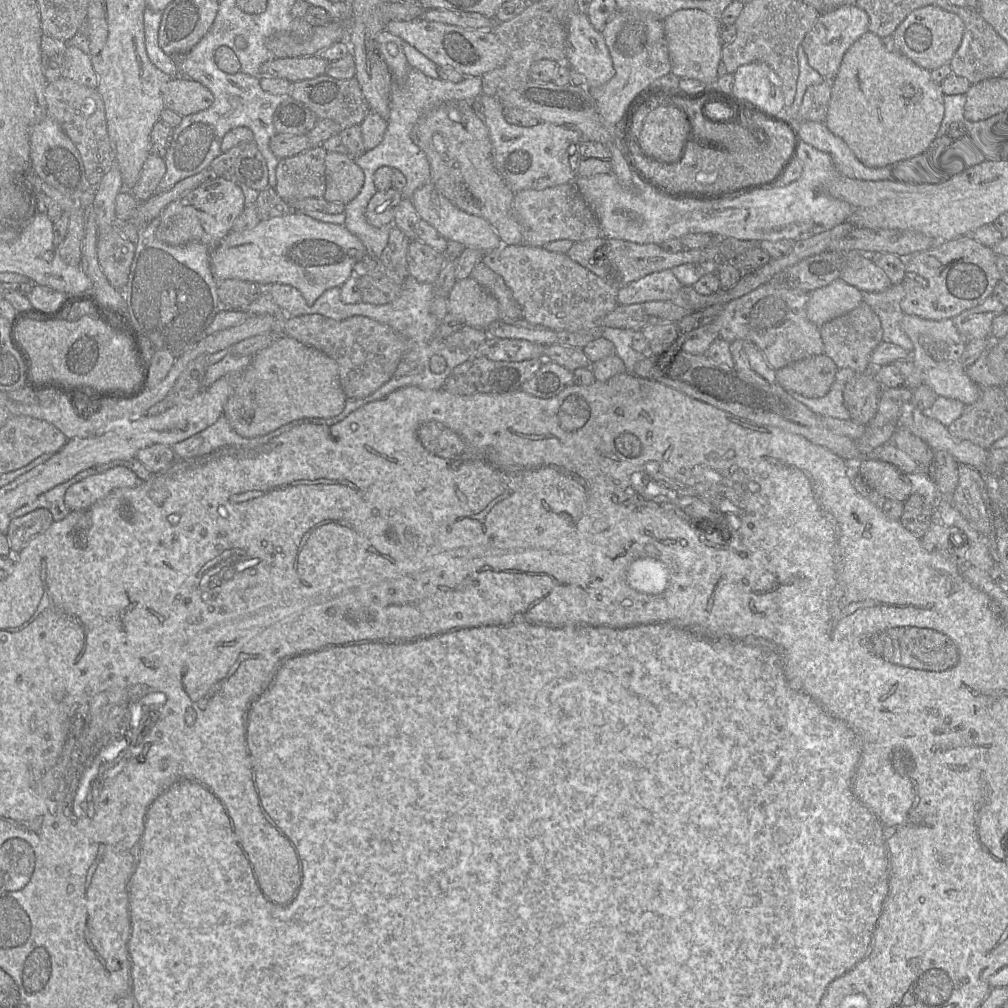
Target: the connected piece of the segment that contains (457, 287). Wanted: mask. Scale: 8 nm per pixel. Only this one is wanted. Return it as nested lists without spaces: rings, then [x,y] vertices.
[[[472,277],[455,282],[448,295],[448,307],[465,325],[476,329],[484,330],[500,318],[497,299]]]

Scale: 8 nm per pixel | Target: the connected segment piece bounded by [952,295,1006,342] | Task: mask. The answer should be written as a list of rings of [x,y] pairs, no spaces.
[[[991,295],[983,303],[963,311],[952,320],[966,342],[989,338],[992,321],[1004,311],[1005,305],[1006,303]]]

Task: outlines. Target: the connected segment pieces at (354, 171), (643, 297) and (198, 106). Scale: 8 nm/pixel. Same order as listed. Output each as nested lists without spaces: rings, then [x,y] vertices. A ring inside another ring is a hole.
[[[328,152],[325,158],[326,191],[324,198],[328,202],[349,203],[364,184],[364,171],[352,157]]]
[[[671,269],[654,272],[618,289],[617,304],[670,300],[682,286]]]
[[[173,78],[162,87],[164,107],[181,117],[209,108],[213,94],[199,82],[188,78]]]

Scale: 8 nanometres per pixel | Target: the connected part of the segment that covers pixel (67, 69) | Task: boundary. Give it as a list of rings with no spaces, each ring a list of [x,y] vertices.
[[[74,46],[66,48],[61,76],[89,88],[98,86],[90,55]]]

